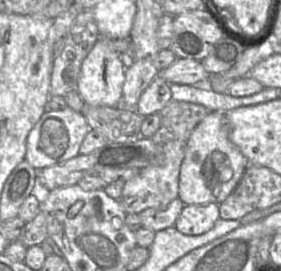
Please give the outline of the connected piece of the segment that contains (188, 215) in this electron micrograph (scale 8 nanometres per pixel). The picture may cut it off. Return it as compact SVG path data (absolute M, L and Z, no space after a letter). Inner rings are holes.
M216 203L185 205L174 227L182 234L197 236L213 228L219 218L219 205Z

